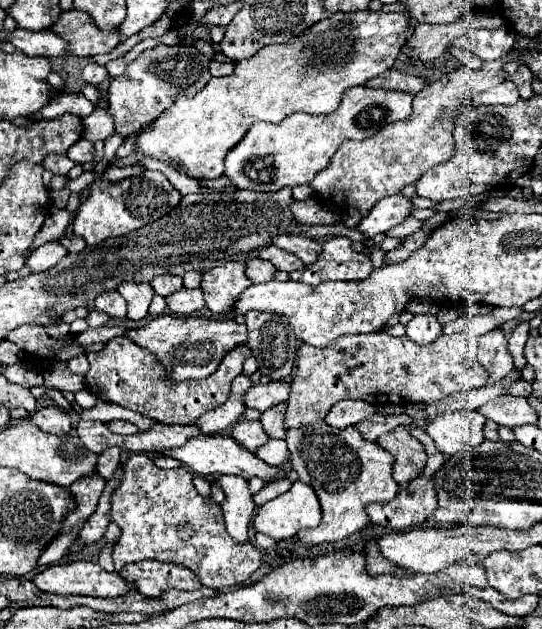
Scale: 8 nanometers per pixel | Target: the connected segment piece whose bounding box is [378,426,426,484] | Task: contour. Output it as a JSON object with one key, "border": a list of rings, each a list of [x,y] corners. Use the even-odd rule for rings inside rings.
{"border":[[[398,426],[388,432],[388,436],[378,438],[378,446],[394,456],[392,478],[398,484],[414,480],[426,464],[424,446],[414,436],[410,436],[404,426]]]}

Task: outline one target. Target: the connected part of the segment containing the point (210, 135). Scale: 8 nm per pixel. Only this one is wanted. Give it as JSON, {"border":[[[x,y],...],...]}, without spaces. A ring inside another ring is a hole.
{"border":[[[358,10],[352,14],[334,14],[332,20],[320,20],[306,28],[298,38],[286,44],[268,44],[258,50],[252,58],[238,60],[230,76],[212,78],[200,92],[192,98],[176,96],[172,106],[162,112],[156,120],[146,124],[134,142],[134,152],[156,158],[172,168],[186,172],[196,180],[214,180],[224,174],[224,156],[236,146],[242,136],[250,130],[254,122],[280,124],[286,116],[294,112],[306,114],[330,114],[340,106],[344,92],[352,86],[366,84],[370,78],[380,76],[384,70],[392,68],[398,58],[400,48],[406,44],[408,18],[404,14],[386,14],[372,10]]]}

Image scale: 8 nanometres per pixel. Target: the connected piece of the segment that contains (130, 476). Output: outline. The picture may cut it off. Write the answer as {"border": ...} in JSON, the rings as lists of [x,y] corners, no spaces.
{"border":[[[134,454],[126,460],[120,486],[112,494],[112,520],[118,522],[118,526],[122,528],[122,536],[114,544],[114,567],[117,572],[120,572],[126,564],[146,558],[160,562],[176,562],[194,570],[204,586],[218,590],[244,582],[260,566],[260,552],[250,542],[238,544],[228,536],[224,528],[222,508],[218,504],[206,502],[194,490],[194,484],[190,482],[190,472],[186,468],[174,470],[158,468],[154,460],[146,454]]]}

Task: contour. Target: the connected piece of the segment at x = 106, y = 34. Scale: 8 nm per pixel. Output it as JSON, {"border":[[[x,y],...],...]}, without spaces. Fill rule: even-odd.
{"border":[[[80,10],[64,12],[50,30],[56,32],[60,38],[68,40],[68,54],[74,56],[108,54],[122,42],[120,28],[102,30],[88,14]]]}

